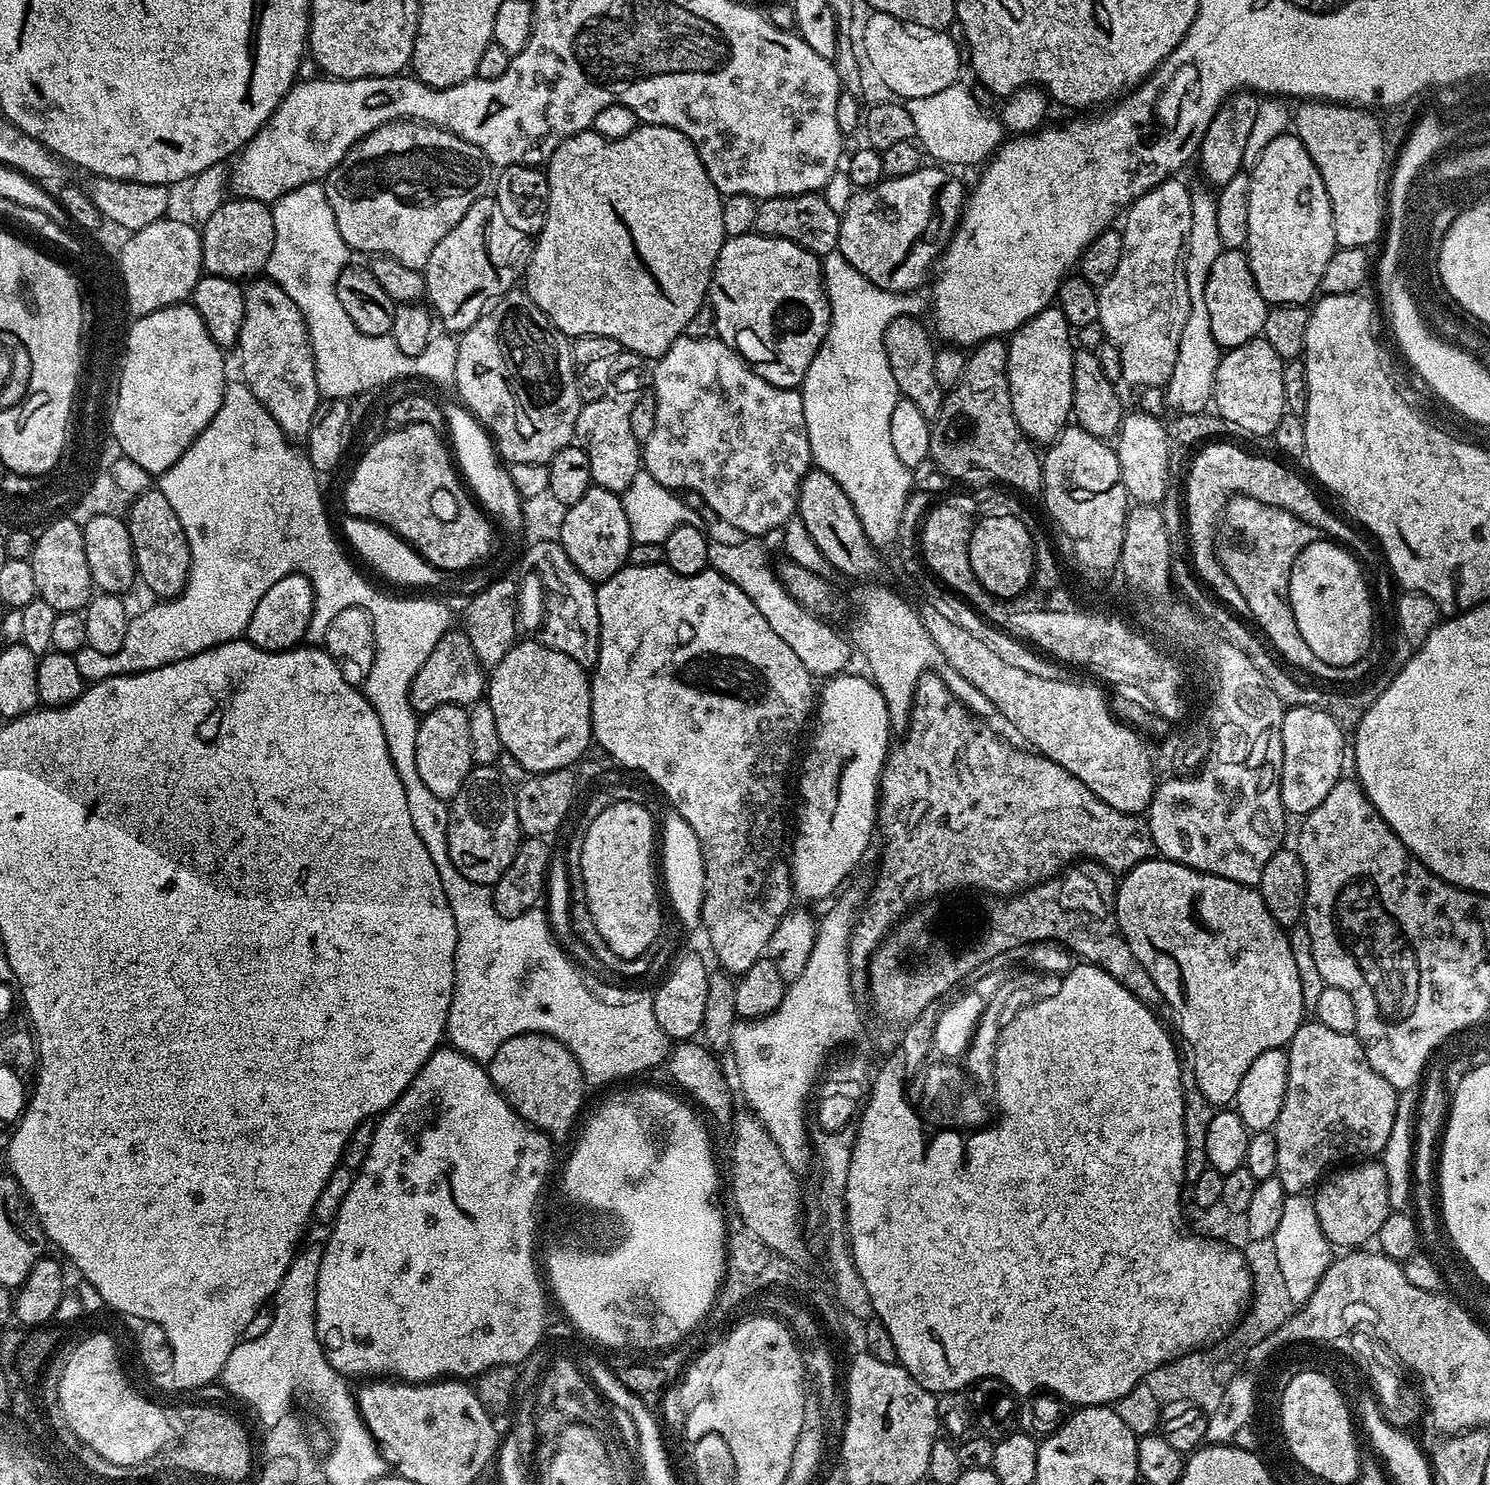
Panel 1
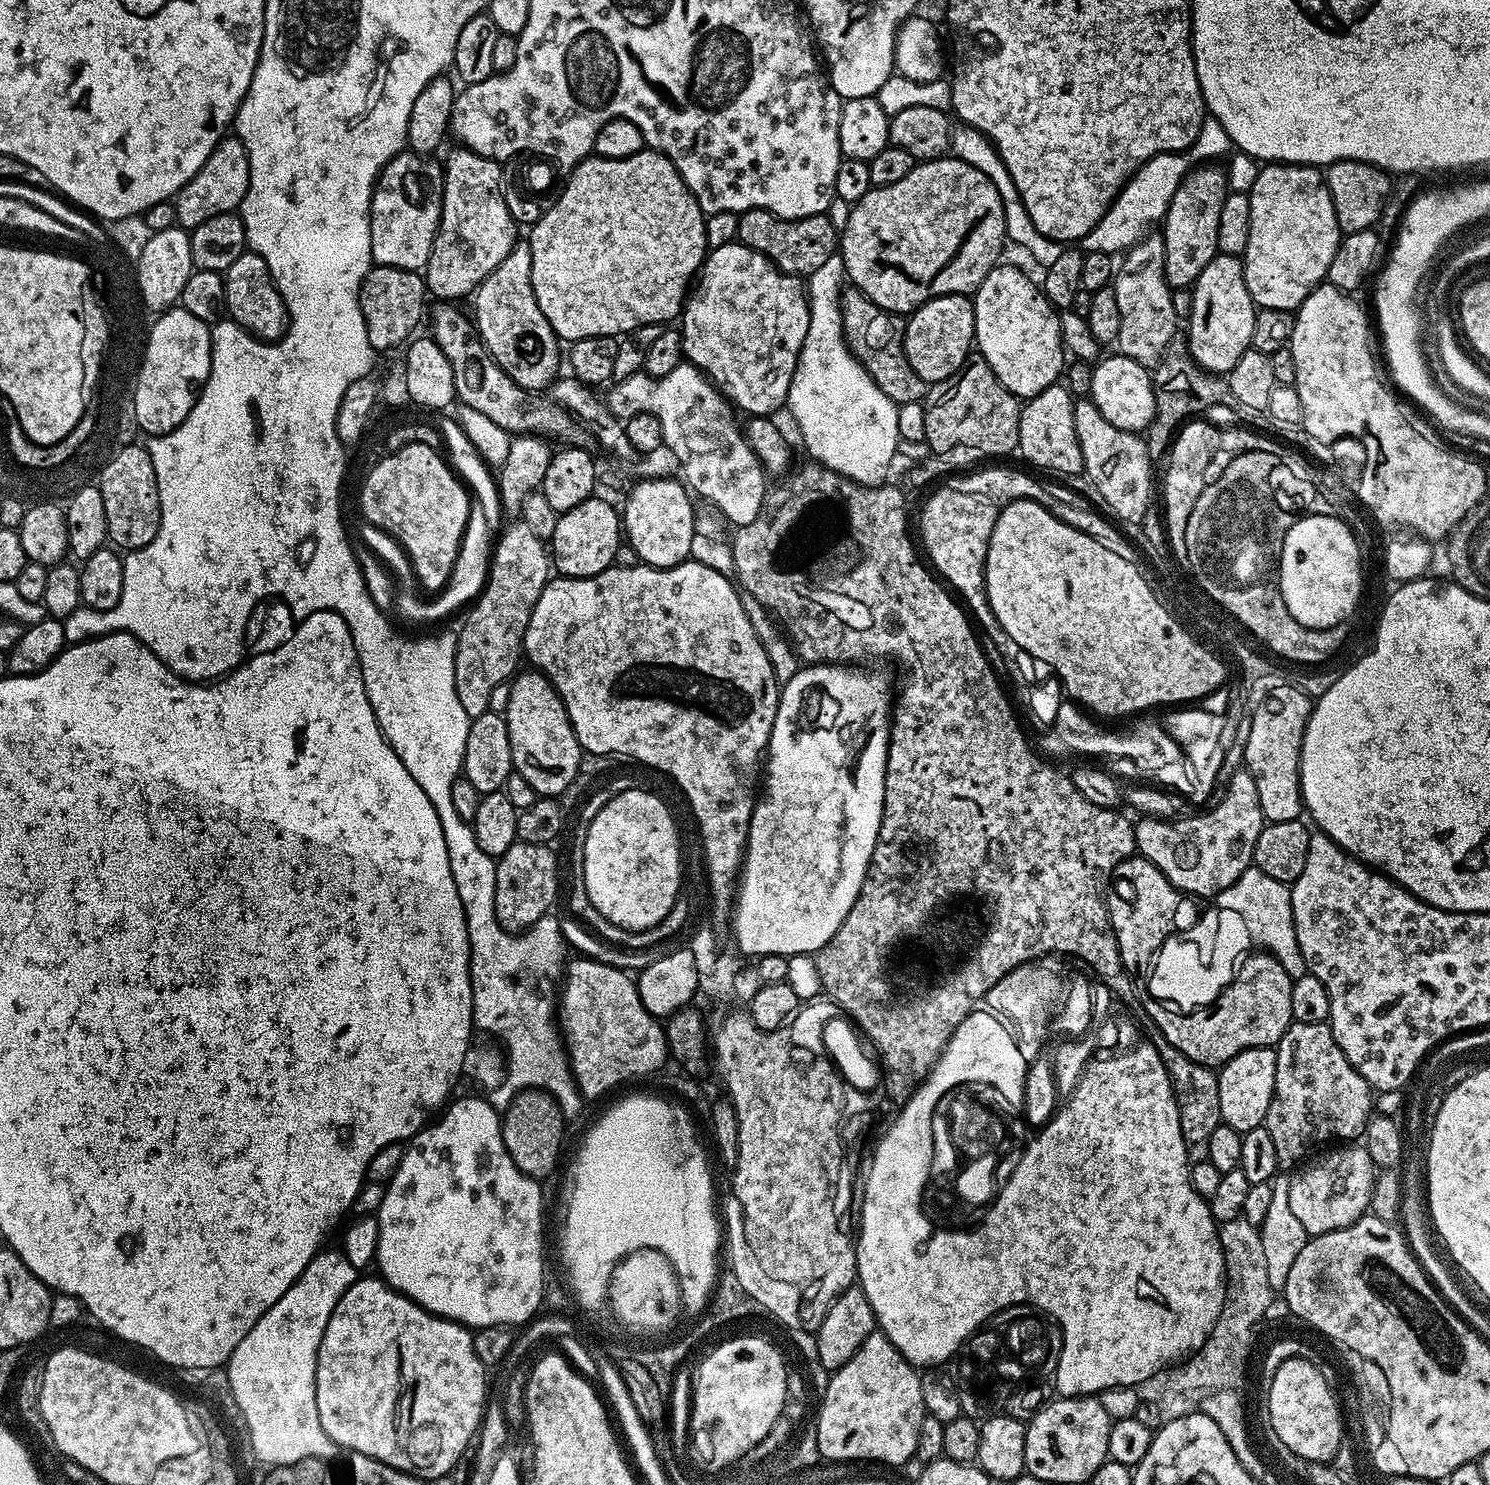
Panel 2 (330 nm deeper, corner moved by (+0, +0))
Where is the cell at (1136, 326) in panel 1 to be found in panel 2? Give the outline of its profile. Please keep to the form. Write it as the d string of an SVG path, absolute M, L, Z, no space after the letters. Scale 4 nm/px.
M1144 235L1127 250L1124 258L1125 260L1121 264L1119 261L1118 267L1114 272L1114 287L1118 298L1118 315L1122 318L1122 326L1118 329L1116 344L1118 345L1119 355L1126 358L1134 358L1134 362L1138 362L1142 367L1152 370L1160 364L1171 336L1178 331L1178 324L1176 324L1178 323L1178 317L1172 301L1173 289L1169 288L1166 282L1166 274L1164 273L1163 235Z

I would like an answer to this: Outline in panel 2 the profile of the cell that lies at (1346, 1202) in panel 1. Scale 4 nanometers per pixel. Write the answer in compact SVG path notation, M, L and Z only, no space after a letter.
M1348 1142L1343 1146L1329 1148L1332 1149L1321 1160L1313 1164L1305 1163L1296 1170L1301 1172L1293 1171L1292 1180L1287 1181L1290 1210L1297 1216L1298 1222L1302 1222L1309 1237L1342 1230L1358 1222L1371 1206L1371 1192L1374 1190L1378 1169L1365 1145Z

